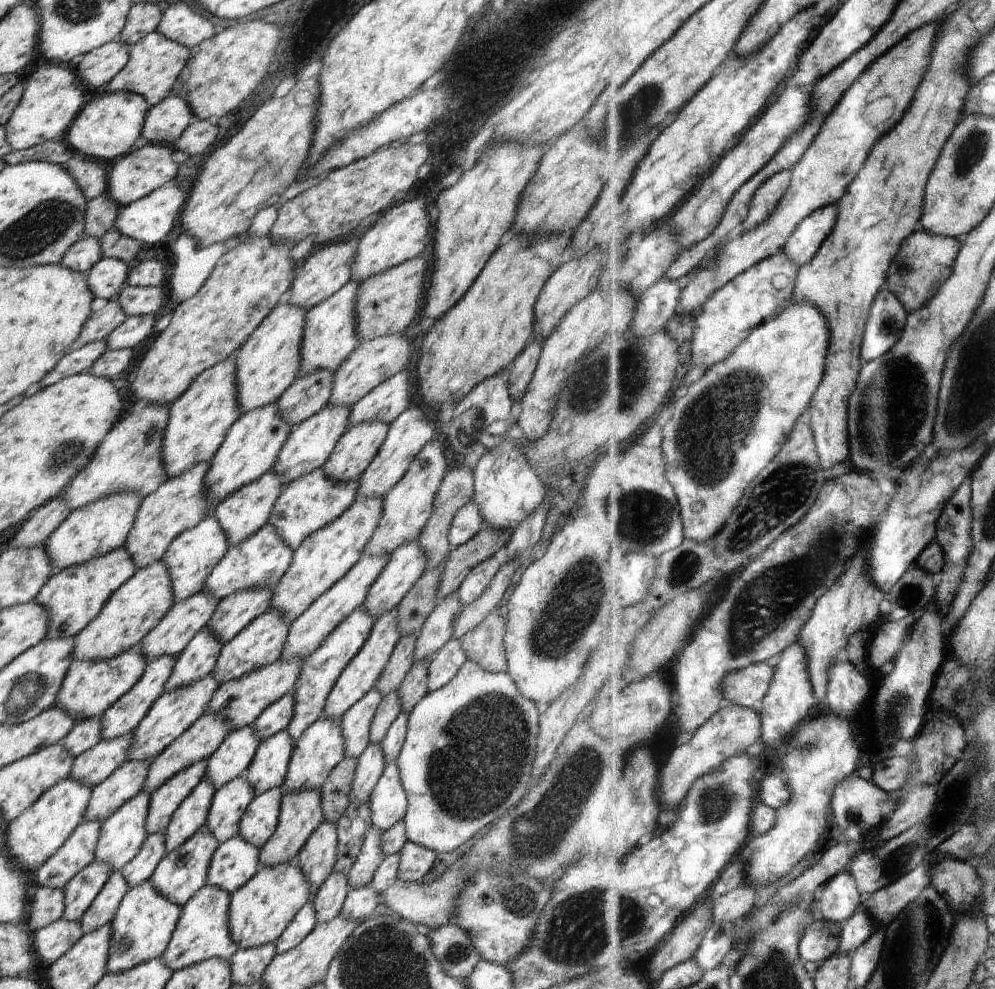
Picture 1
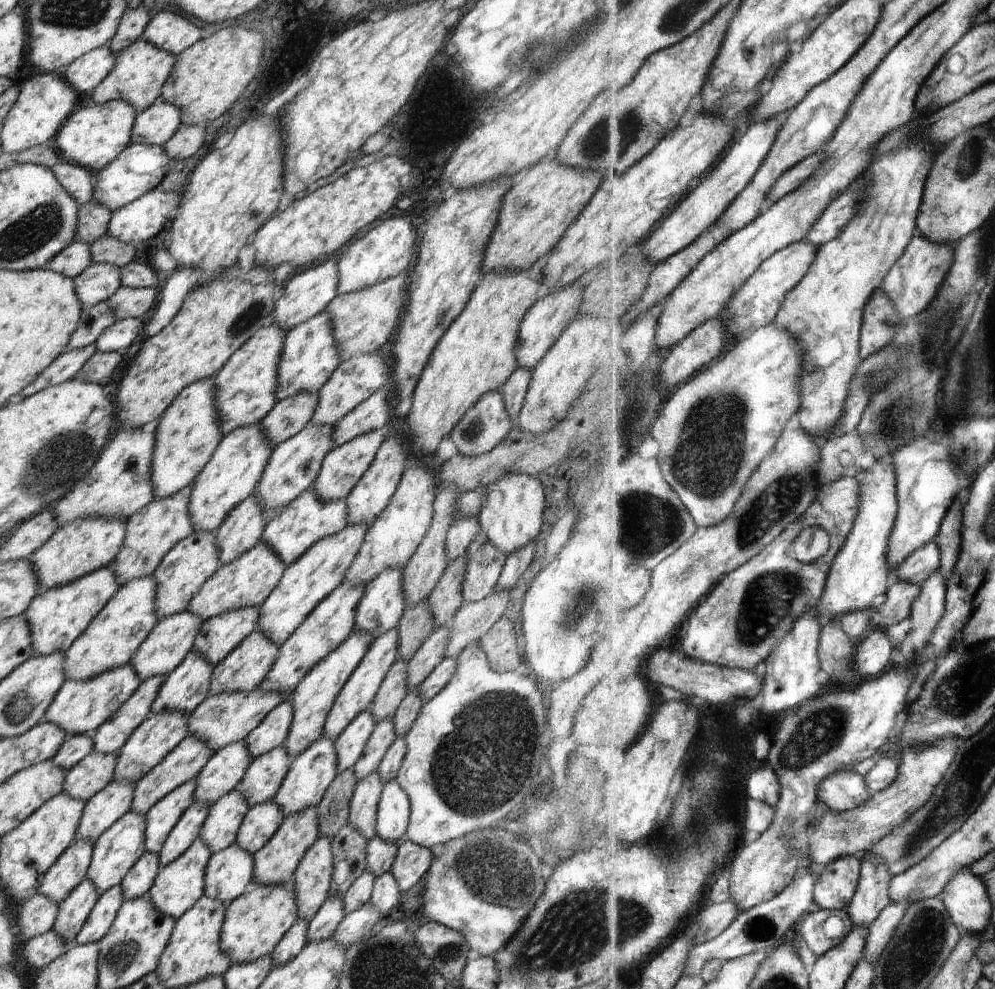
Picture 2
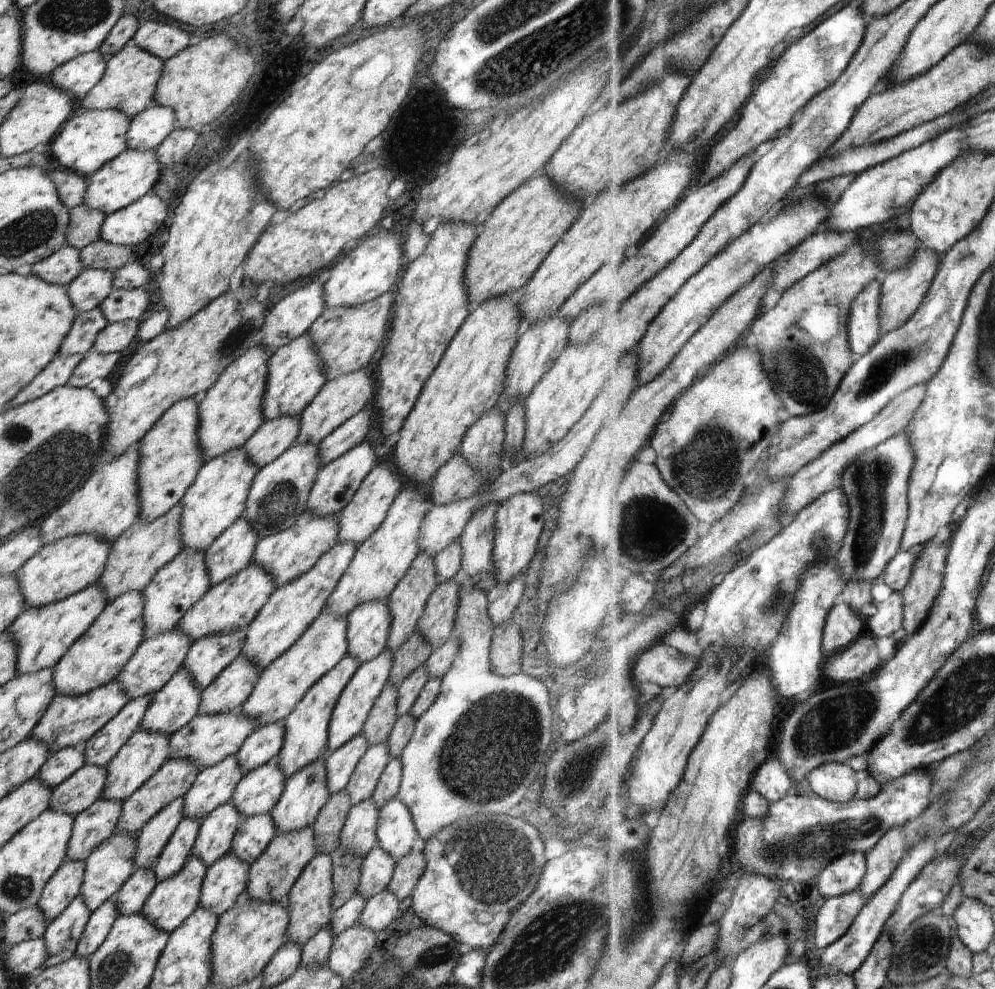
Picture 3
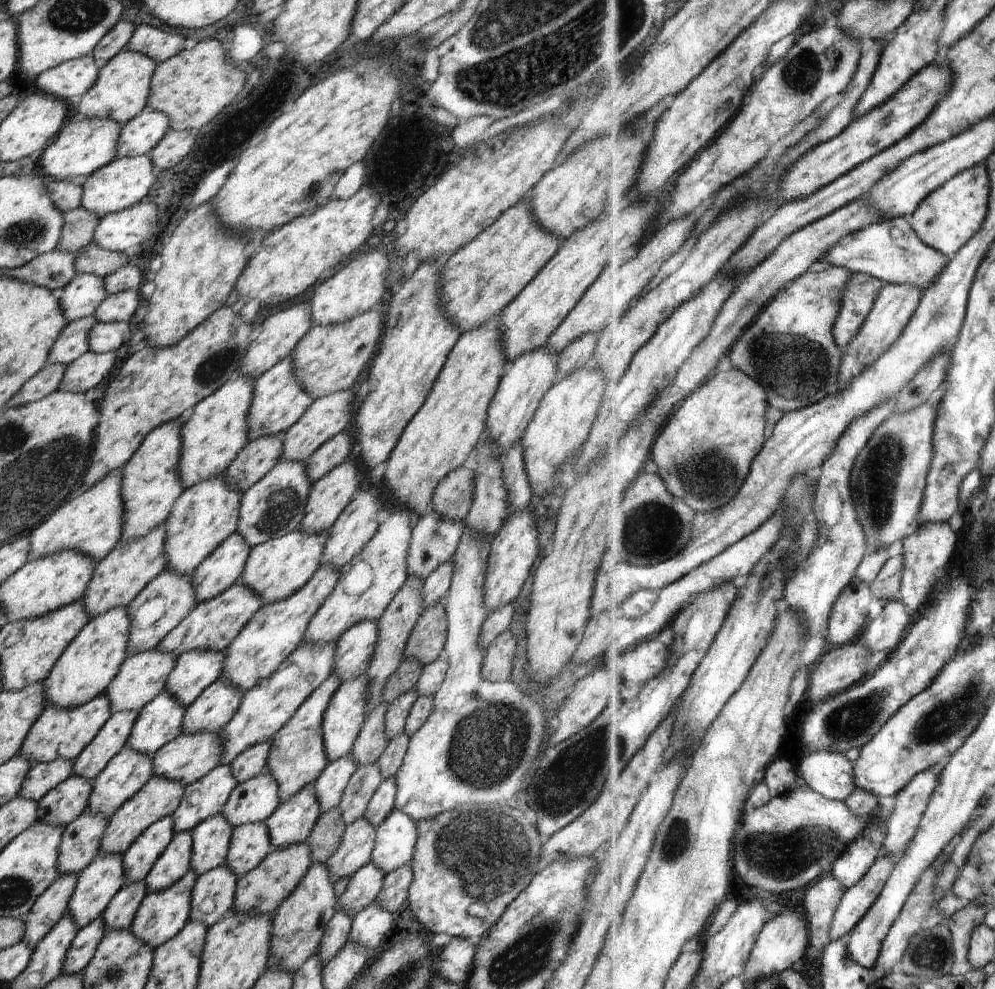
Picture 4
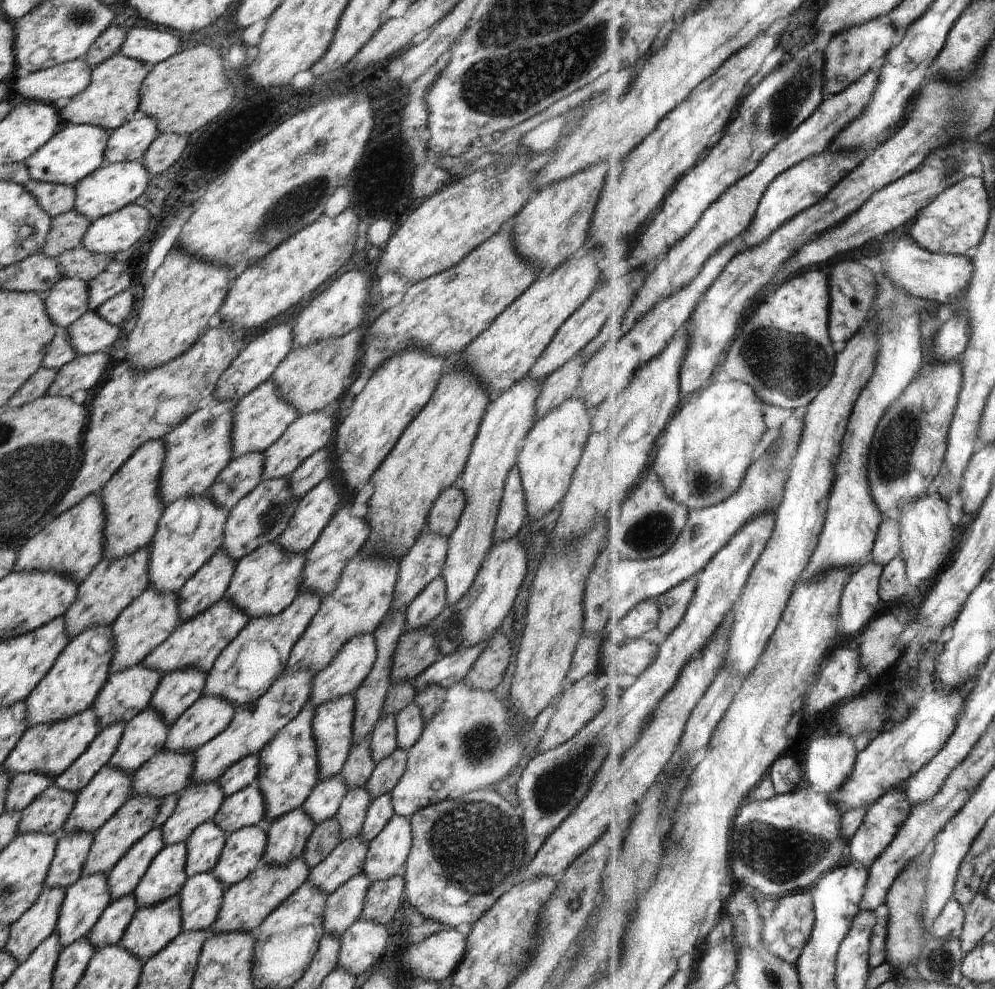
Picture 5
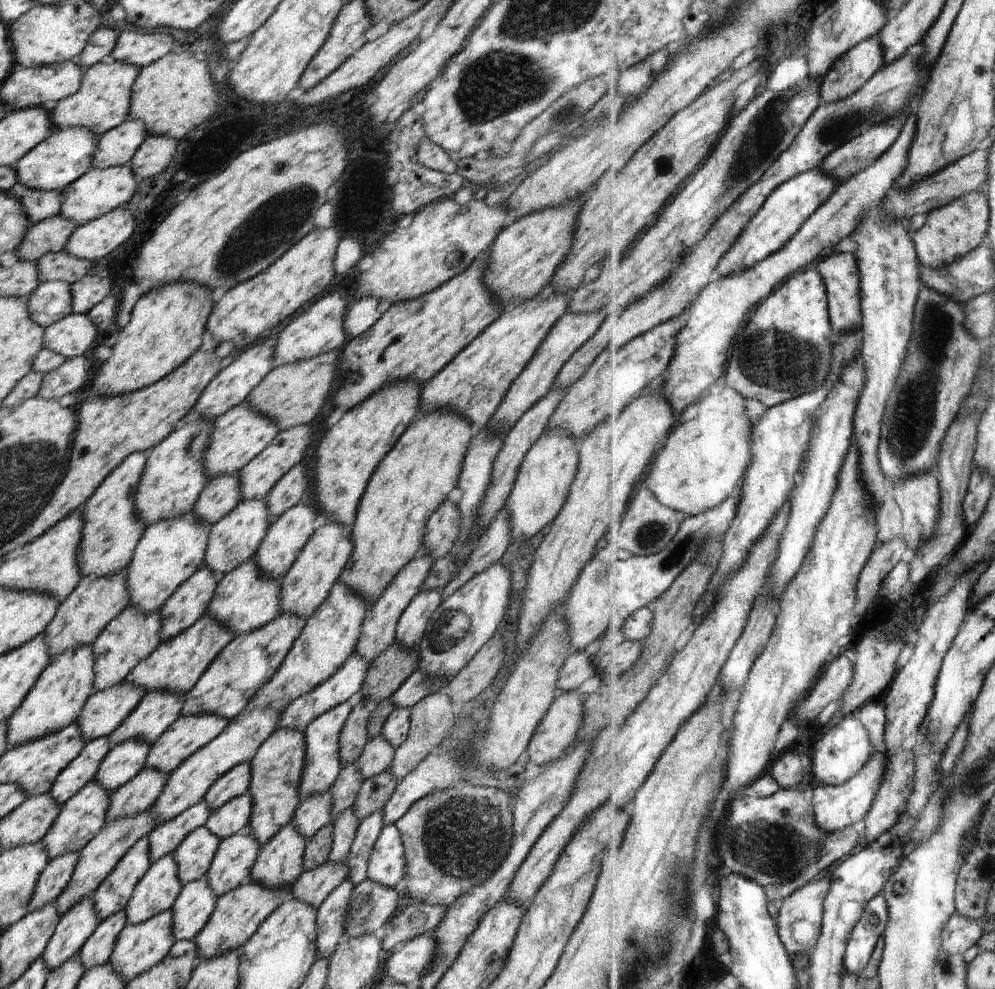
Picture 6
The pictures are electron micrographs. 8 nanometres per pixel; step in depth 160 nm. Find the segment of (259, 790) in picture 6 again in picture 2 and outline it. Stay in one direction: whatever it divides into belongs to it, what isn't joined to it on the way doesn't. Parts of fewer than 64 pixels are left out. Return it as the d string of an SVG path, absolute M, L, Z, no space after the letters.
M354 633L346 638L338 649L328 654L302 681L290 696L291 706L293 707L293 722L284 748L292 758L297 758L304 750L307 750L314 742L322 736L328 714L346 685L352 672L356 670L366 652L370 649L374 638L367 633Z

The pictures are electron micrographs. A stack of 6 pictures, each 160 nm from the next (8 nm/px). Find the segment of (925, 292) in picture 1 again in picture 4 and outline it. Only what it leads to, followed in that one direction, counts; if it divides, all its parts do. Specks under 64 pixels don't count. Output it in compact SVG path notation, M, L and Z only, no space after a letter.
M887 284L882 294L878 297L877 304L869 320L865 322L856 341L849 346L845 354L844 365L841 370L841 382L838 389L846 389L856 377L861 377L873 364L876 364L905 333L906 327L913 320L924 294L924 288L916 285Z

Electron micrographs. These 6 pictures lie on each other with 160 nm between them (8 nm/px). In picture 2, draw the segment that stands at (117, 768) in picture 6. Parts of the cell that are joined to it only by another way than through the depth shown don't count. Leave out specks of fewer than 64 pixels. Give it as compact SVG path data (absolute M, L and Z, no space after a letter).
M192 650L171 674L164 677L151 713L182 711L192 714L209 695L213 668L203 655Z

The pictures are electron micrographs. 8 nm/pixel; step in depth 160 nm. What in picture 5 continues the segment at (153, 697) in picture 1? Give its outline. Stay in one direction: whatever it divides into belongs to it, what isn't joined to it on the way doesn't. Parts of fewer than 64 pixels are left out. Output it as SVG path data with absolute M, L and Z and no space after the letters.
M114 722L99 732L88 749L66 771L54 779L62 790L80 793L108 765L124 734L126 723Z

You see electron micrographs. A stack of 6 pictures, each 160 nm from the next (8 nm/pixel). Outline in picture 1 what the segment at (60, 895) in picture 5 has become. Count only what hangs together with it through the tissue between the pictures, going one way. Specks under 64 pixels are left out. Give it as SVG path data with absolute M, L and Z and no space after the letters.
M82 820L70 838L34 872L33 880L40 887L64 890L78 872L94 862L100 834L101 823Z

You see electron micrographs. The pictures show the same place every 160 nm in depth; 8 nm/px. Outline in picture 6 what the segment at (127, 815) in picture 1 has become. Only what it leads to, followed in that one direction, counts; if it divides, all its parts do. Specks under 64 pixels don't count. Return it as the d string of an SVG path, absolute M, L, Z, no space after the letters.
M82 899L58 921L54 934L50 937L42 960L51 971L61 967L67 960L76 957L82 945L92 936L98 926L97 912L94 912L92 899Z

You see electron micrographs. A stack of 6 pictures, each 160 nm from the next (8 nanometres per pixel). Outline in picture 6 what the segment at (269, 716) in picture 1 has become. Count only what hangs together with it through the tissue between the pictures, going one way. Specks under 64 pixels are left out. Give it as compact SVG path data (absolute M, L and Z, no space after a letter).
M249 763L236 765L212 784L203 801L211 811L218 810L230 799L239 797L249 790L250 777L251 766Z

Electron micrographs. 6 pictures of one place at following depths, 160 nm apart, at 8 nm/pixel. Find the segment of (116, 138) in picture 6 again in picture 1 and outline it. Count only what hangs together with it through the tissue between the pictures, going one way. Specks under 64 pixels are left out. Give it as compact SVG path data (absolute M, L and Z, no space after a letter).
M172 94L150 106L141 128L141 140L172 145L195 120L186 101Z

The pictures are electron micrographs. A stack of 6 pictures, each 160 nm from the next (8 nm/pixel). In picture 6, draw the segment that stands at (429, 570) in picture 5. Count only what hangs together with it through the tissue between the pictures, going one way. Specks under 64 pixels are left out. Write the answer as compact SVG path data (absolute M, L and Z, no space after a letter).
M416 555L410 563L400 569L393 578L390 586L384 594L369 608L368 614L362 623L362 630L358 642L354 647L354 655L358 655L363 661L372 662L379 654L386 652L390 645L395 643L395 632L399 618L412 599L420 592L422 583L432 566L433 559L426 555Z

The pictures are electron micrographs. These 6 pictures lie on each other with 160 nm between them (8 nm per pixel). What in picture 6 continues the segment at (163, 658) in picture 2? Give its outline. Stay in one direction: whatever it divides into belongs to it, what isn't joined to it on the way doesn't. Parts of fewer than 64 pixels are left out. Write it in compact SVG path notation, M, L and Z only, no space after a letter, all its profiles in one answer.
M125 680L93 693L75 722L80 727L82 738L87 743L108 736L128 718L145 694L145 689Z

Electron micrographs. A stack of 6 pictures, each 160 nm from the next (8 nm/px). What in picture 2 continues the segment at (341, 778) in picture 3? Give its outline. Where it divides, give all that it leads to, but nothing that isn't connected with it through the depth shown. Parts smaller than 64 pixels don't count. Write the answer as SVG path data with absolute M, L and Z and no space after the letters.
M370 710L363 711L347 725L347 728L334 741L337 755L337 774L353 769L362 757L366 742L375 728L375 720Z

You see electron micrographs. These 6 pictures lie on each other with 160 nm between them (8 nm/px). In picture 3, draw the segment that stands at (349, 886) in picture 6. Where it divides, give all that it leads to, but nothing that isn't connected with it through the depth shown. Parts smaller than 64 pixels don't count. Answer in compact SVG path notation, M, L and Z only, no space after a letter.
M374 846L363 860L363 871L357 892L368 901L374 894L387 888L393 878L396 860L382 848Z

